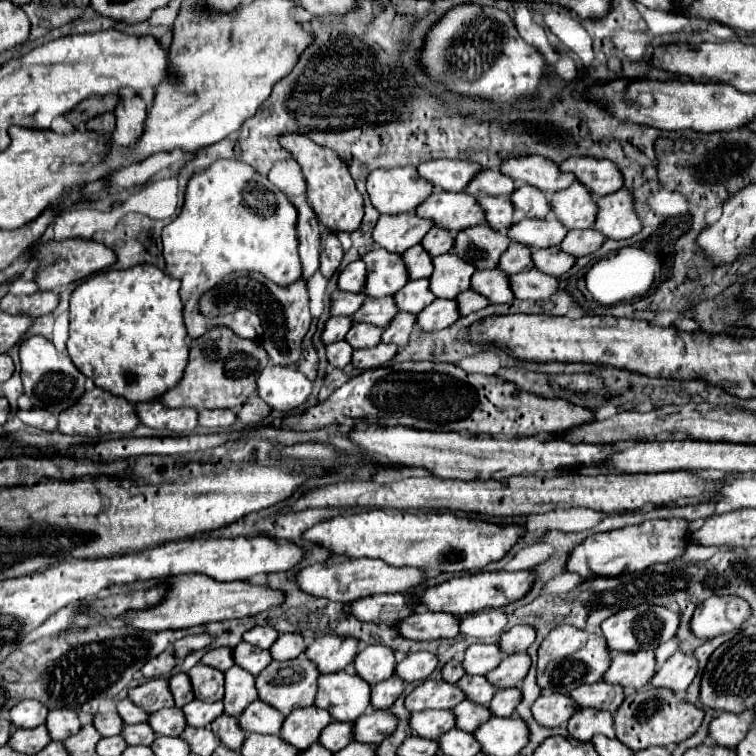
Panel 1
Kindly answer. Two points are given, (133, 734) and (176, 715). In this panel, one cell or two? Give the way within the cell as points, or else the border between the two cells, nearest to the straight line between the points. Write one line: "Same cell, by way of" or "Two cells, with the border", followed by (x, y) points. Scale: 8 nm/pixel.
Two cells, with the border (148, 722), (151, 726), (151, 729), (153, 729), (153, 731), (158, 736)

